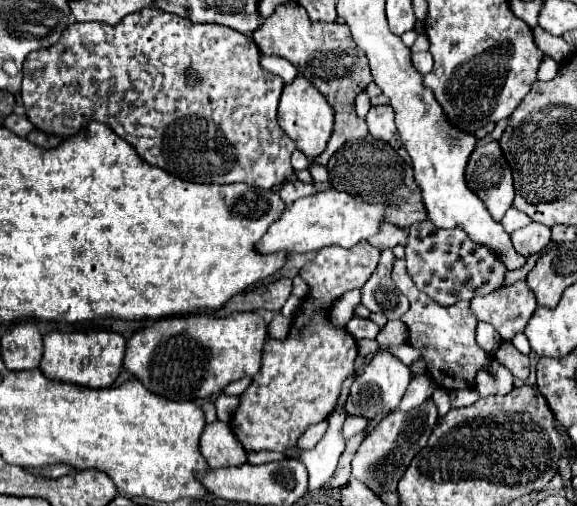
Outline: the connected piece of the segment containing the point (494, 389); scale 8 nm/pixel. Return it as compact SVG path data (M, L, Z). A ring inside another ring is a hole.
M491 357L491 363L489 363L487 371L485 369L479 371L475 383L479 383L479 385L475 385L475 389L481 397L505 395L507 391L513 389L513 375L495 357Z

